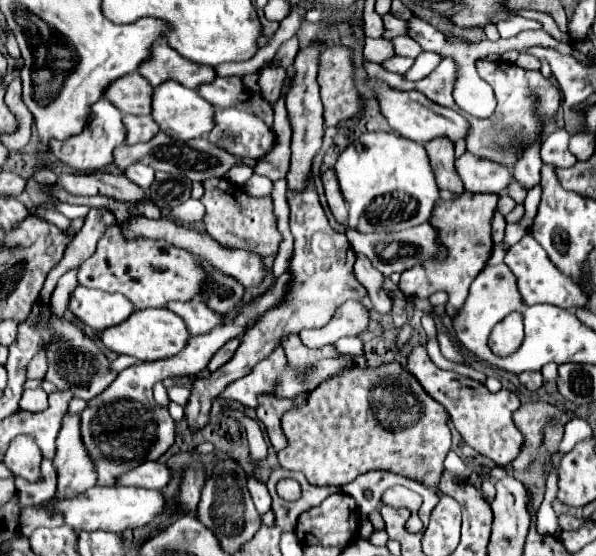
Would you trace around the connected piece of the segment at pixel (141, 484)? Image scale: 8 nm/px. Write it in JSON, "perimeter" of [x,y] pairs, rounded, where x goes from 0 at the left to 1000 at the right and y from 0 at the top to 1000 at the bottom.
{"perimeter":[[[245,831],[232,842],[198,856],[195,874],[232,874],[232,878],[272,878],[285,863],[285,845],[272,831]]]}

